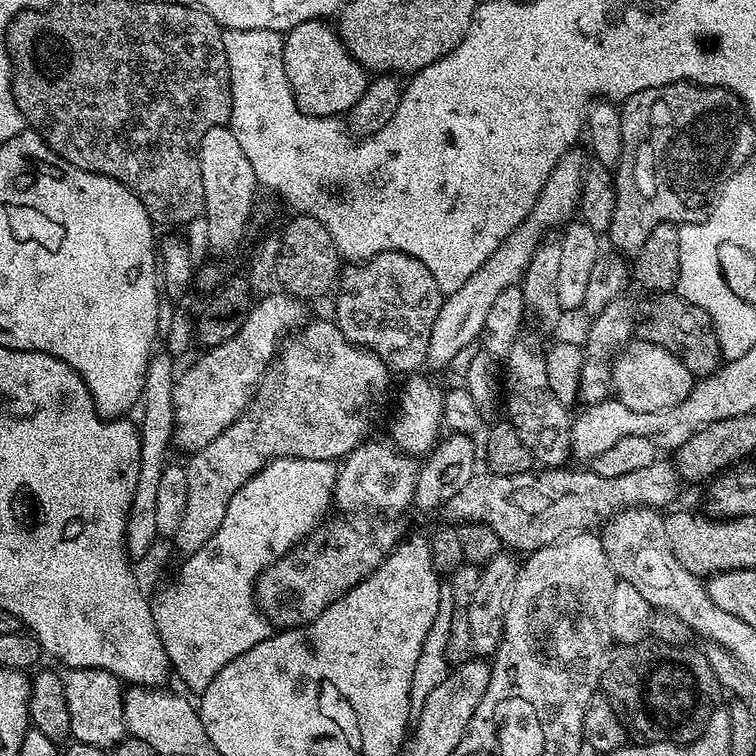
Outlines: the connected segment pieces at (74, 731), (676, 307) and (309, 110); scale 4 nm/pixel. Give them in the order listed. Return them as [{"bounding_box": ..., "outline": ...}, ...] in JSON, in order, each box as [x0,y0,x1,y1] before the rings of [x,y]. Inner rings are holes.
[{"bounding_box":[63,668,125,749],"outline":[[[74,668],[63,677],[67,709],[70,710],[71,739],[78,744],[113,749],[125,739],[125,685],[114,674],[97,668]]]},{"bounding_box":[643,294,722,377],"outline":[[[656,294],[651,297],[652,305],[648,308],[648,317],[644,320],[643,339],[670,350],[692,372],[693,377],[709,376],[722,363],[720,343],[712,323],[700,309],[685,302],[679,294]]]},{"bounding_box":[284,19,370,117],"outline":[[[323,19],[307,20],[289,30],[284,36],[284,65],[294,102],[307,116],[339,117],[351,112],[370,83],[369,73],[340,41],[339,31]]]}]

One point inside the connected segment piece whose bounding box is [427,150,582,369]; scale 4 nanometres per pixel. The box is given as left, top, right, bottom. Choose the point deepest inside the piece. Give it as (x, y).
(461, 319)

